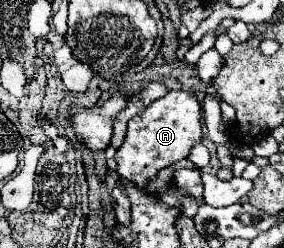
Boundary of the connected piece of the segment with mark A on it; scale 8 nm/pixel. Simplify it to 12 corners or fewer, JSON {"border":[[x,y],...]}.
{"border":[[192,92],[128,122],[118,174],[144,190],[202,138]]}

